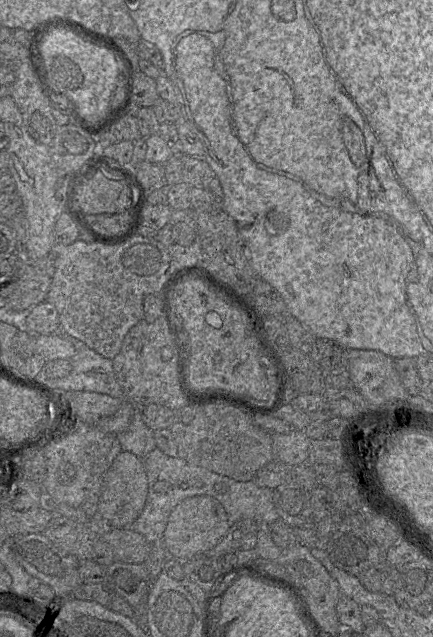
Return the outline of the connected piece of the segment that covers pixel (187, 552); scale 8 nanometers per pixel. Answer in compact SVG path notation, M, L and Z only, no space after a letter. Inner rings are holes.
M209 495L188 497L172 510L163 534L168 554L181 561L191 559L215 547L230 528L223 505Z

